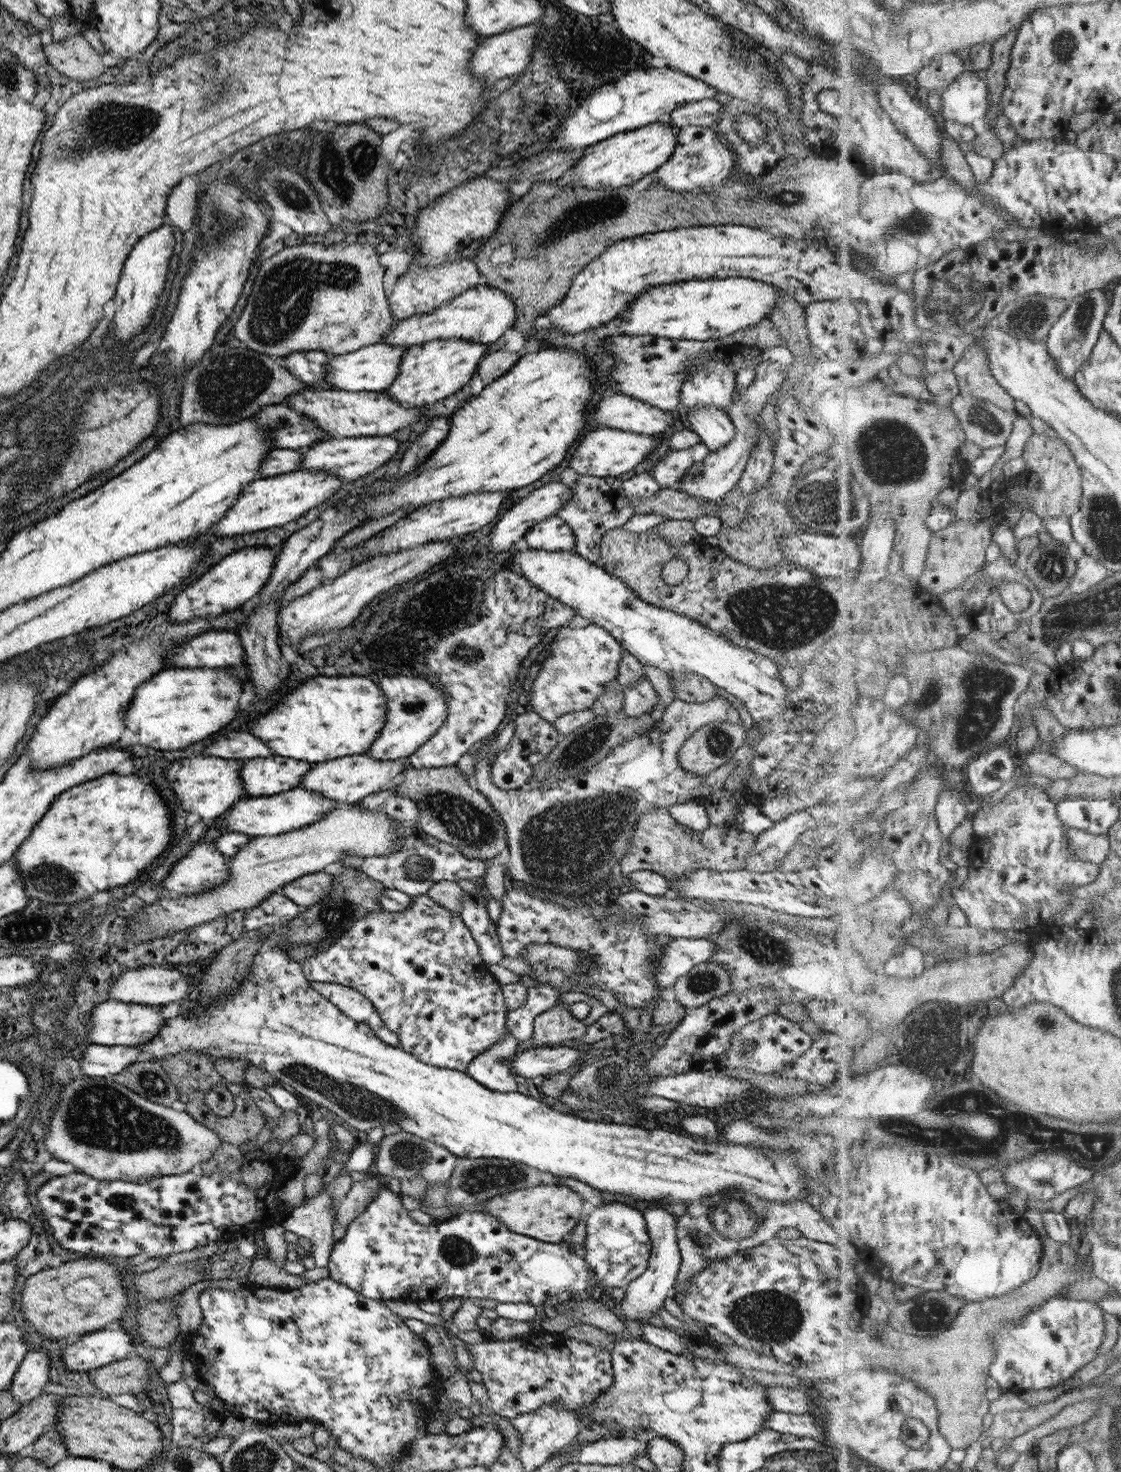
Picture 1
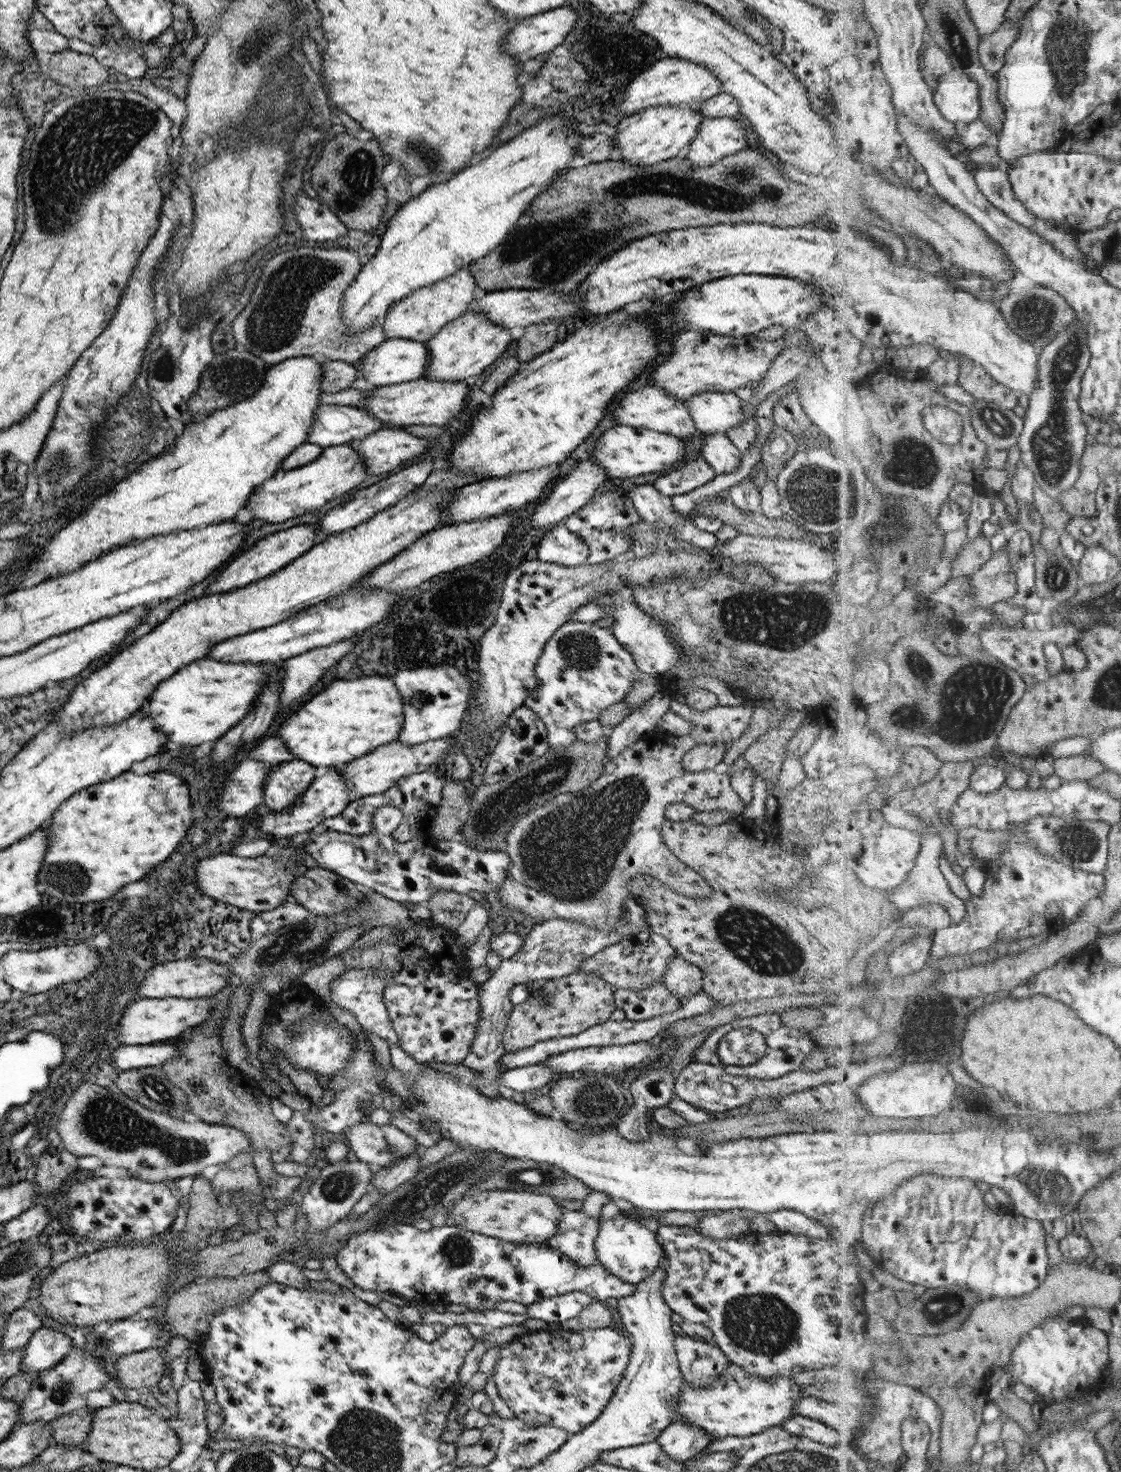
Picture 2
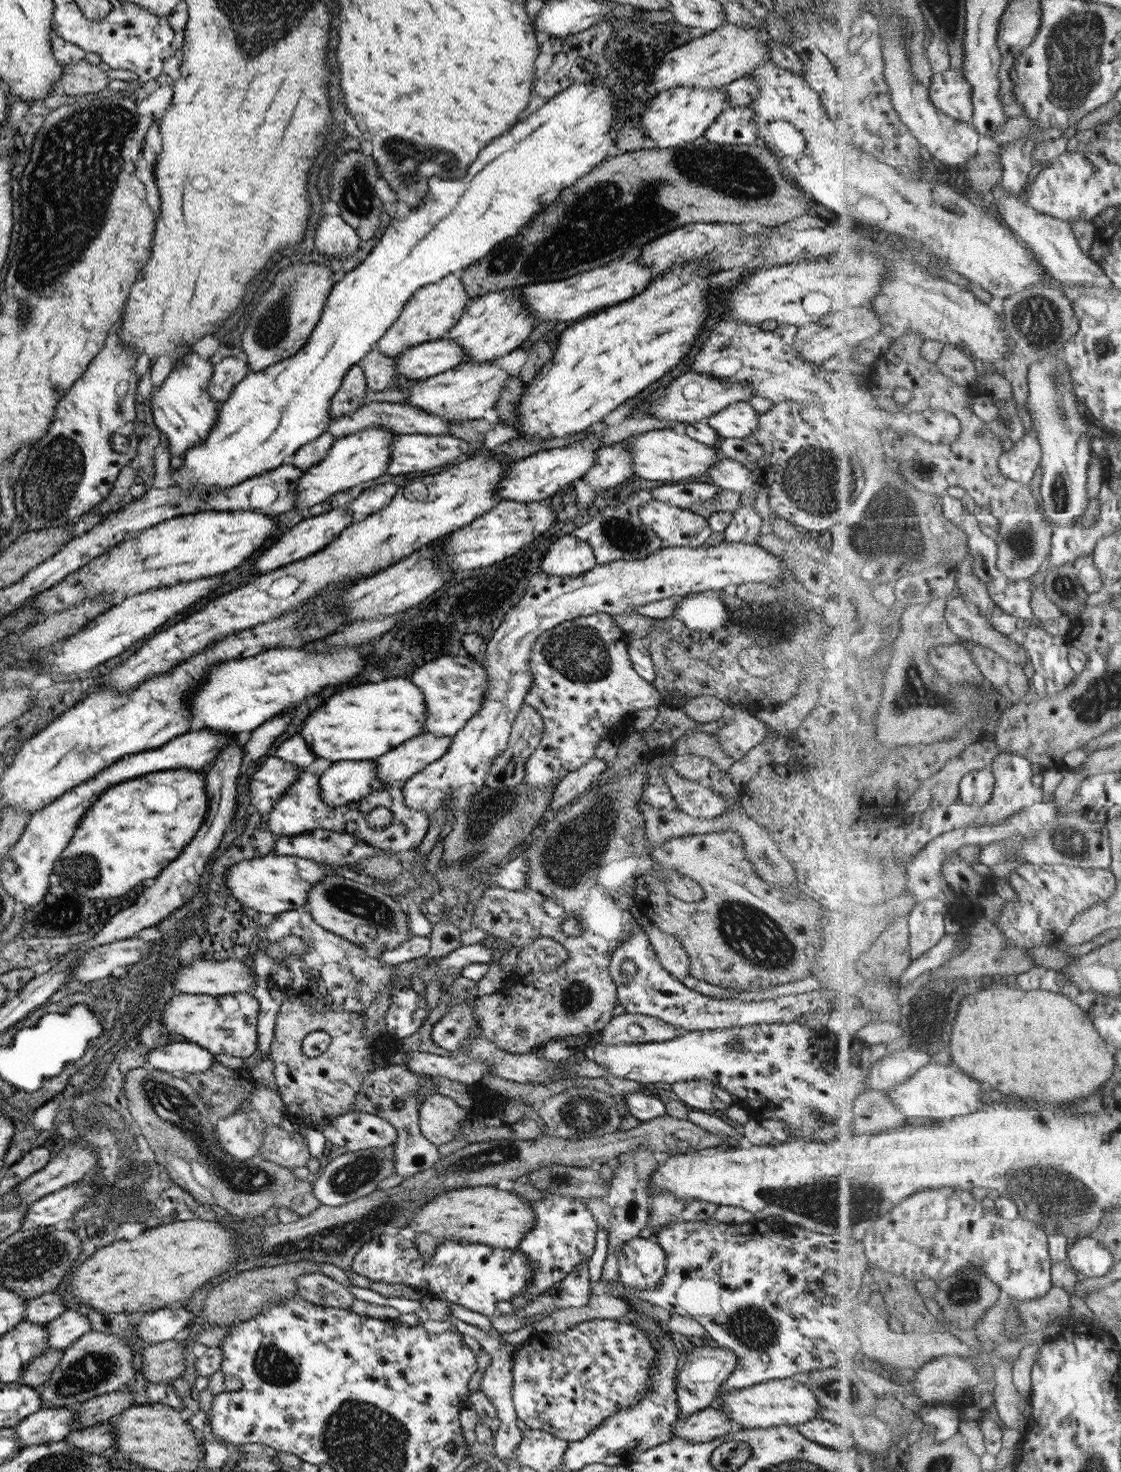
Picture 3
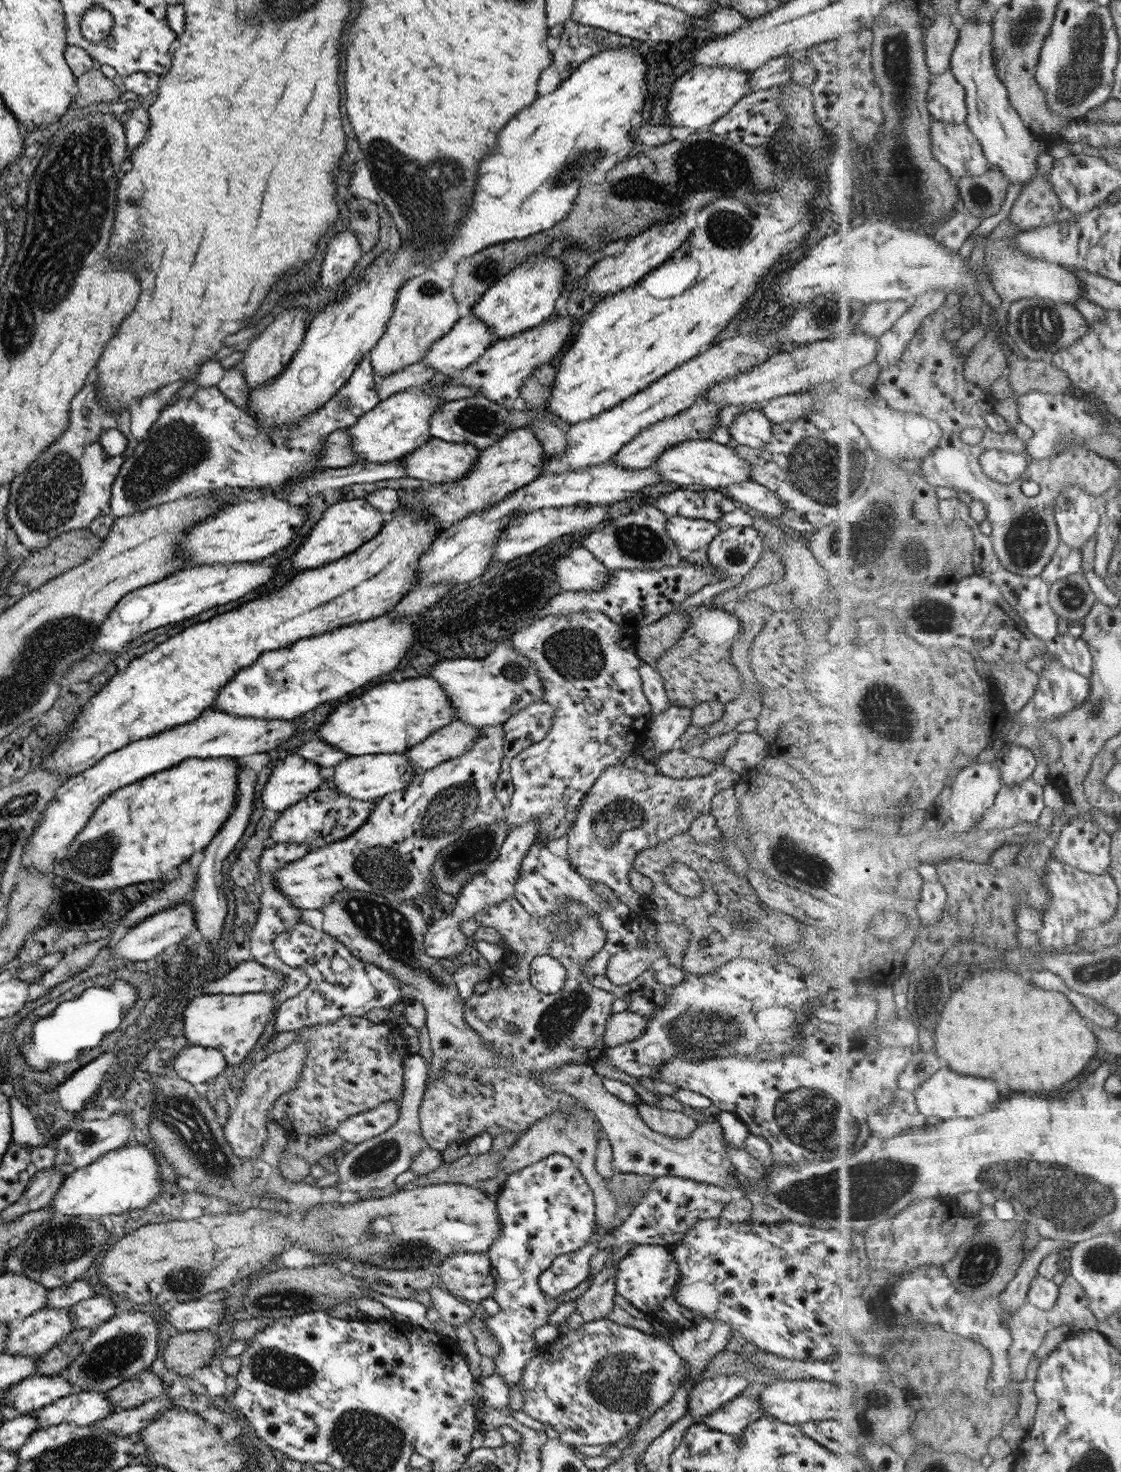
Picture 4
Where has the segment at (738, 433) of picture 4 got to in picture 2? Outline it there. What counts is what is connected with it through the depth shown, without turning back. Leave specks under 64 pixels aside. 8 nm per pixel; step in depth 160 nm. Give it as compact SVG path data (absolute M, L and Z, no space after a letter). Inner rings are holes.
M707 392L686 399L693 429L699 434L725 432L743 421L741 403L735 393Z

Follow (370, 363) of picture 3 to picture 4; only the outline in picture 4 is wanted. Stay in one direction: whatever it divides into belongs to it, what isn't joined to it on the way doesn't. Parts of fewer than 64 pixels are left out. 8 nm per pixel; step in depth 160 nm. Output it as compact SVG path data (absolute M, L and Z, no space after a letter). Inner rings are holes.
M414 362L397 373L382 377L381 386L376 391L377 398L379 401L383 401L397 392L407 390L407 388L423 386L435 376L435 373L435 369L426 367L425 362Z

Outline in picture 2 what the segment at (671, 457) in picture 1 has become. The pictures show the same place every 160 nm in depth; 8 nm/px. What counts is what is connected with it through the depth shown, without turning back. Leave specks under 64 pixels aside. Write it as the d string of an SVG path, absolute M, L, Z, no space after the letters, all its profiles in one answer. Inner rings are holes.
M699 452L691 453L666 474L657 477L650 485L663 496L682 495L694 488L707 484L716 472L705 463Z

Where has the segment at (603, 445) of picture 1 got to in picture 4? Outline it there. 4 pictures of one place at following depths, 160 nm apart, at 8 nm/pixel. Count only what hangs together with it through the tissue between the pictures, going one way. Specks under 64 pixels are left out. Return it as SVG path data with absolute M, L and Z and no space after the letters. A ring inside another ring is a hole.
M689 440L665 449L652 464L660 474L662 480L675 482L678 485L699 484L705 489L722 491L726 486L743 482L750 478L751 467L745 460L741 460L733 452L732 444L721 445L711 440Z

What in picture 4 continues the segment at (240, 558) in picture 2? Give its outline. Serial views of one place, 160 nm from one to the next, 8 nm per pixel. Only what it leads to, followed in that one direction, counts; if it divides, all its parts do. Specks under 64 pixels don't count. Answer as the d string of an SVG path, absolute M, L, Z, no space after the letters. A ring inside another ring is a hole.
M365 499L333 503L311 528L303 543L297 547L293 555L289 556L289 560L299 570L317 568L322 564L333 562L371 540L383 526L385 519L386 517L377 512L377 509Z

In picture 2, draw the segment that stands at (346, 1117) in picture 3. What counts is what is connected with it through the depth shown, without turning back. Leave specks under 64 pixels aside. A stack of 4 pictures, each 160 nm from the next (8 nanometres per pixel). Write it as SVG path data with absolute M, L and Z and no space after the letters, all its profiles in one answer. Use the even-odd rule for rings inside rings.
M369 1118L342 1130L343 1138L355 1158L366 1162L373 1173L398 1158L422 1152L416 1142L393 1125L372 1124Z

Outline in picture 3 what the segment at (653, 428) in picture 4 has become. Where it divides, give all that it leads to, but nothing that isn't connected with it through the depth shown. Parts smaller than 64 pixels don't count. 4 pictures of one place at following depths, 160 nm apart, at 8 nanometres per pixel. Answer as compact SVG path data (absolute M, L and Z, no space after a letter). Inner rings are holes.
M623 441L613 446L601 447L597 449L595 453L595 461L591 465L591 468L581 476L579 479L592 491L601 491L606 488L613 487L615 484L627 480L634 474L633 467L631 463L631 458L629 458L629 452L623 448Z

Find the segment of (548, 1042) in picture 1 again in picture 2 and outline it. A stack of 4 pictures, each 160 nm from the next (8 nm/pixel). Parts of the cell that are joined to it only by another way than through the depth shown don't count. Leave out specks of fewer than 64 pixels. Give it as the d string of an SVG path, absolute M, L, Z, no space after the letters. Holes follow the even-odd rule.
M585 971L541 981L540 988L545 994L532 992L525 1002L512 1006L513 1010L509 1012L500 1034L500 1046L505 1051L518 1051L550 1038L579 1034L589 1027L607 1022L610 1014L616 1009L612 986L605 979ZM541 1001L545 1001L547 1006L541 1006Z

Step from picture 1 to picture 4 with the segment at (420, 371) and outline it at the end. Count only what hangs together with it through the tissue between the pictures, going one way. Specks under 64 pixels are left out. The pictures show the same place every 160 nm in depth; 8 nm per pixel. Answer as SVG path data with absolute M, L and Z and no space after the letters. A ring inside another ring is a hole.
M555 250L547 256L528 256L522 263L513 267L506 275L495 281L471 307L469 315L478 318L494 332L494 340L506 339L541 324L554 314L555 301L563 290L565 264L560 258L555 260Z

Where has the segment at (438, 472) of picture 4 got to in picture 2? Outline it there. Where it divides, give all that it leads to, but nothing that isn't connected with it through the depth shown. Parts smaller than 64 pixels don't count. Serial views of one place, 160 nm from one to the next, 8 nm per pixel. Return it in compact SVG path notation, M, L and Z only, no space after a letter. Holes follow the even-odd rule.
M381 428L367 434L365 439L352 442L350 447L366 464L366 474L376 475L382 472L395 471L410 463L413 458L423 456L431 447L430 440L417 438L403 429Z

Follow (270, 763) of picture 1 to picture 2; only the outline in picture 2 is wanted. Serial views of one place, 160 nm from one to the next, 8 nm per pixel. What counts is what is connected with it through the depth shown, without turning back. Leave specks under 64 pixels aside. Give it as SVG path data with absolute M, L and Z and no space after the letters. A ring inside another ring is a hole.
M297 758L272 765L263 788L262 808L282 812L314 779L314 767Z

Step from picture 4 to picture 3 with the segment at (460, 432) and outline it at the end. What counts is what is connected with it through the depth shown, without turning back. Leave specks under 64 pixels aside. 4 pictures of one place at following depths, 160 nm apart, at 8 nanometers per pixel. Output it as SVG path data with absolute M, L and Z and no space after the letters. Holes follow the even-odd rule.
M371 402L367 405L360 406L351 415L343 415L335 418L330 416L325 432L334 439L337 439L343 438L347 434L355 434L354 432L363 430L365 427L375 425L381 429L389 429L390 431L396 432L397 435L430 434L431 436L436 436L437 434L449 435L449 429L453 424L456 424L455 420L445 420L445 418L441 420L439 416L421 412L417 408L409 408L409 404Z

